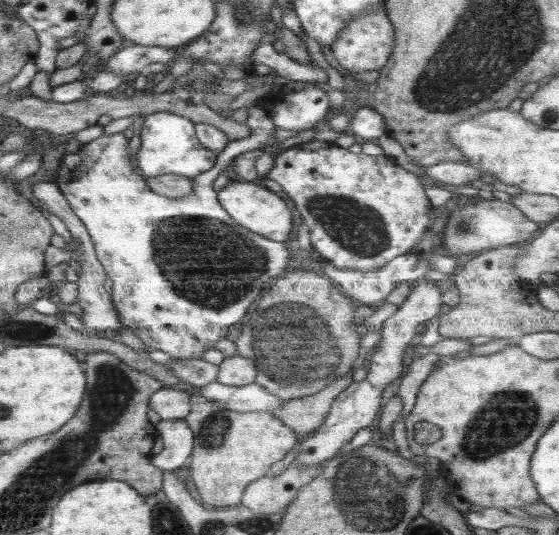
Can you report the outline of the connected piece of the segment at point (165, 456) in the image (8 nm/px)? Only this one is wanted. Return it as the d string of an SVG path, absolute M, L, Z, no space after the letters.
M163 420L156 424L159 437L163 439L163 449L152 456L152 465L163 470L173 471L189 463L189 458L195 443L193 432L187 427L187 422L181 420Z

